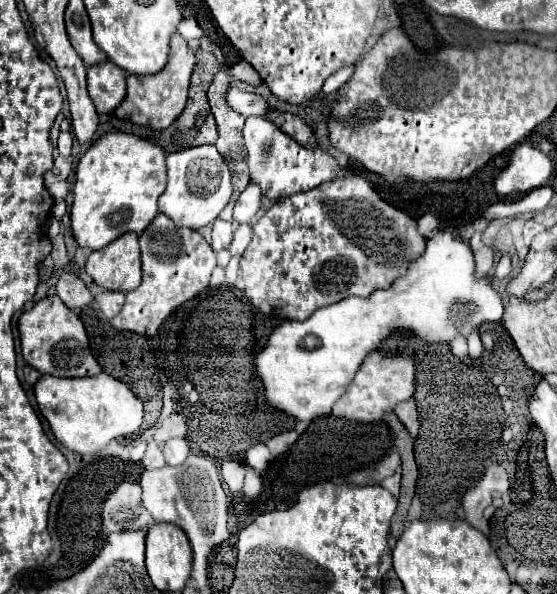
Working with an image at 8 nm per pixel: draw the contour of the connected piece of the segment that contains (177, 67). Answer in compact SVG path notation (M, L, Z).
M175 33L171 37L171 51L169 51L169 61L167 67L155 75L129 75L127 77L127 95L123 103L115 109L115 115L119 119L129 119L137 125L149 125L153 129L167 129L185 109L187 103L187 91L189 91L189 79L195 69L195 53L187 45L187 41Z

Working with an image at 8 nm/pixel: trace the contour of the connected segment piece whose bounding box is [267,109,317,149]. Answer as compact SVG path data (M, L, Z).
M269 111L267 119L271 119L283 133L287 133L289 137L293 137L299 145L307 147L307 149L317 149L317 141L315 135L311 131L311 127L297 115L291 113L281 113L281 111Z

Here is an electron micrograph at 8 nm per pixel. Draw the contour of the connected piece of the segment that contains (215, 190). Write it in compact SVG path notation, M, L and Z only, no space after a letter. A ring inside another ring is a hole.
M213 145L189 147L167 155L167 189L159 197L159 211L179 227L201 229L213 223L231 199L231 173Z

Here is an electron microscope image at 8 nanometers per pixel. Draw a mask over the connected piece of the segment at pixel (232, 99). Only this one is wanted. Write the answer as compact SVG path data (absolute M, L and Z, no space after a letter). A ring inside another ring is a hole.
M231 87L227 91L227 103L231 109L235 109L237 113L249 117L249 115L259 115L259 117L265 117L265 113L269 109L273 109L269 105L267 99L263 99L261 95L257 93L249 93L249 91L241 91L237 87Z

